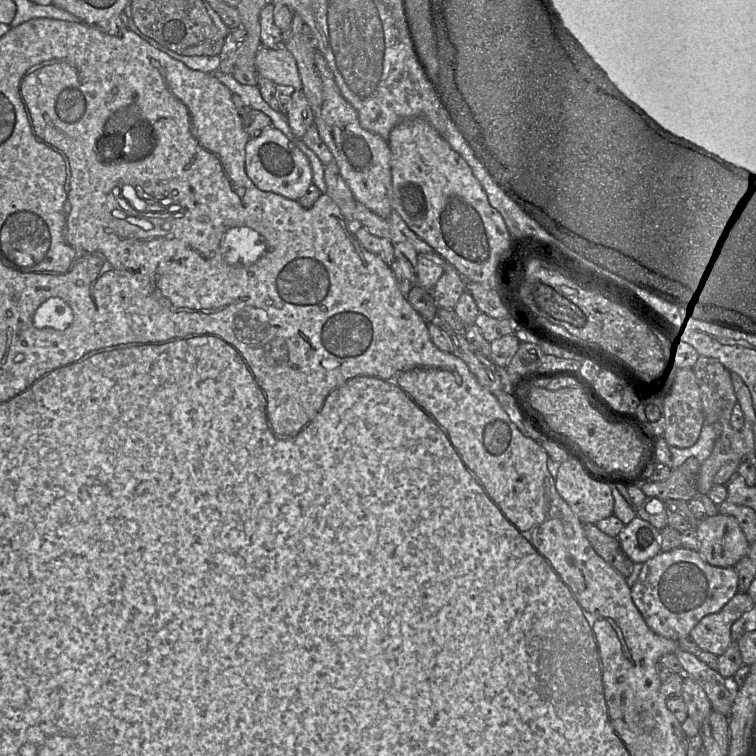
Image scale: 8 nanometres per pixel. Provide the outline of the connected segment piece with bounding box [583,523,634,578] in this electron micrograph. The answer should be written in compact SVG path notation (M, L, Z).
M583 523L583 529L597 554L627 578L632 572L634 562L623 551L617 537L607 535L594 523Z

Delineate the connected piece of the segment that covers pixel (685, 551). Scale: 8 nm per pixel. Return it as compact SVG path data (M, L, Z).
M682 546L660 551L643 563L640 574L631 587L631 598L647 626L656 634L678 641L706 615L720 611L738 592L735 567L709 564L697 550Z

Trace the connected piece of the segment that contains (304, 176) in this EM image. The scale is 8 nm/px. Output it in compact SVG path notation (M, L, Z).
M274 126L251 138L245 147L245 170L250 180L262 191L280 194L291 200L302 197L312 184L312 168L307 156Z

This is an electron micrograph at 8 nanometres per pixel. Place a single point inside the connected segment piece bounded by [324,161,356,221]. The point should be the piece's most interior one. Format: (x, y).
(336, 187)

